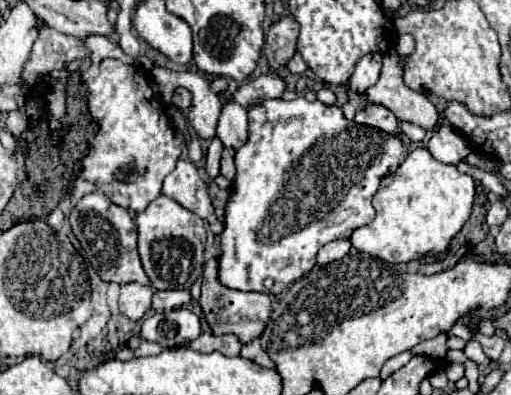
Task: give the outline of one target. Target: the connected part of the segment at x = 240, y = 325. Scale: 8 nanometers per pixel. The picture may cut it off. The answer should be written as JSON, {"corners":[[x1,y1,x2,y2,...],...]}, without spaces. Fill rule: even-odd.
{"corners":[[209,258,203,268,203,286,201,286,201,298,199,298,199,304,207,316,207,322,213,328,213,334,217,336,235,334,241,340,241,344,247,344,253,338,259,338,271,314,271,296,259,294,259,292,231,290,219,282,217,272,219,272,219,258]]}

